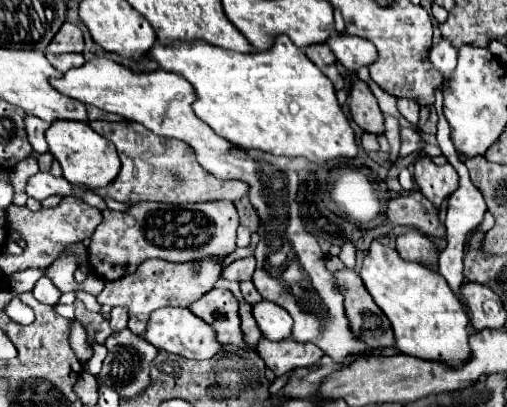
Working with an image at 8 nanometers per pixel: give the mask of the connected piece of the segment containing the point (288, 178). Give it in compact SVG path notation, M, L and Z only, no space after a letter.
M97 57L79 69L71 69L63 79L53 79L51 85L77 101L95 105L103 111L117 113L129 121L145 125L159 137L173 137L185 141L193 147L199 165L217 179L237 179L249 185L249 201L259 215L259 243L253 251L257 259L257 269L253 273L253 285L265 301L283 307L295 321L293 339L297 343L315 343L333 361L345 361L351 355L371 353L373 349L363 345L351 331L349 319L343 307L343 295L335 277L325 267L325 253L321 251L317 239L309 235L303 227L297 203L299 179L291 167L289 157L275 157L263 151L247 151L247 157L235 157L229 151L235 147L231 141L211 133L199 117L195 117L191 105L195 103L195 89L187 79L171 71L153 73L133 73L111 59Z

